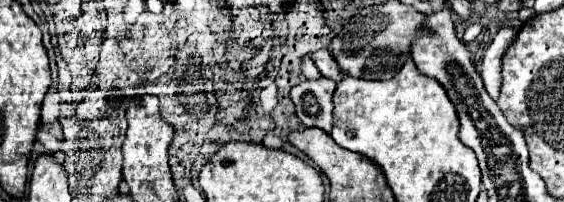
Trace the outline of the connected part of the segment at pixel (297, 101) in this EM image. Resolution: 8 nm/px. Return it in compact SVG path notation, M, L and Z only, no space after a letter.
M321 76L317 80L303 80L297 86L291 88L291 100L297 110L297 118L307 128L321 128L325 132L331 132L333 128L333 96L335 82Z

